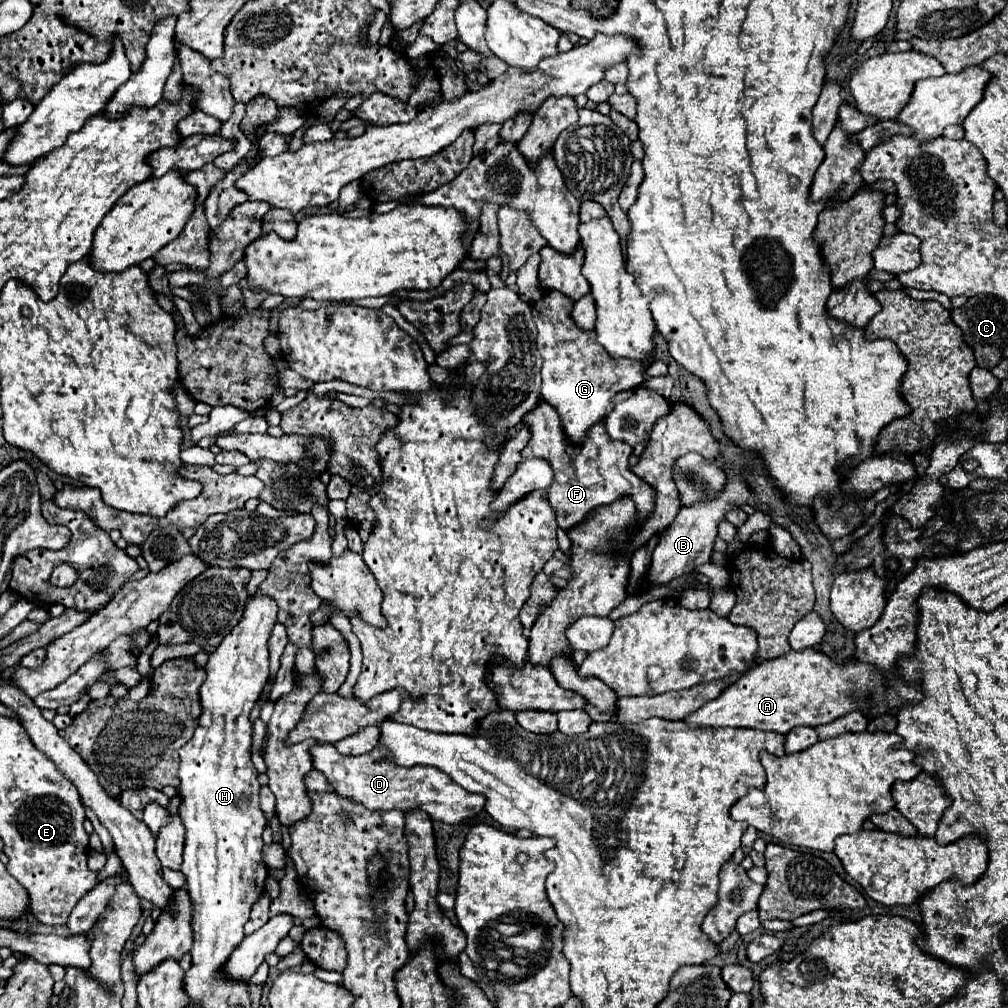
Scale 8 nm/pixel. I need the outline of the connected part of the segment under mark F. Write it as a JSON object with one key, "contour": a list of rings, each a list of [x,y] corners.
{"contour":[[[541,400],[533,410],[527,412],[523,416],[523,422],[527,422],[531,440],[521,456],[547,458],[547,462],[551,462],[555,470],[555,482],[549,486],[549,504],[553,506],[557,524],[561,528],[569,530],[571,526],[587,518],[589,512],[593,512],[597,506],[611,504],[621,496],[643,500],[643,508],[639,508],[639,520],[643,520],[653,510],[655,492],[651,492],[651,488],[629,470],[629,456],[633,448],[623,440],[611,440],[605,430],[605,420],[599,420],[599,424],[591,426],[585,440],[579,444],[573,444],[565,438],[557,410],[545,400]]]}

